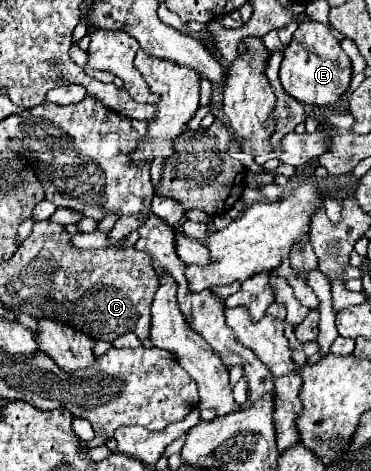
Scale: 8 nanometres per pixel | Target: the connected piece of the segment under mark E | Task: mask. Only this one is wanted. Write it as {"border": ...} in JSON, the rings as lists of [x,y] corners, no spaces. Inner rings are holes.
{"border":[[[302,17],[292,43],[284,49],[284,61],[280,67],[280,83],[296,101],[310,103],[310,105],[334,105],[340,95],[348,89],[350,77],[352,77],[352,65],[348,55],[340,49],[340,43],[334,45],[336,49],[326,49],[328,41],[334,41],[334,37],[328,33],[328,29],[322,23],[312,21],[310,17]],[[314,33],[318,33],[318,45],[314,45]]]}

